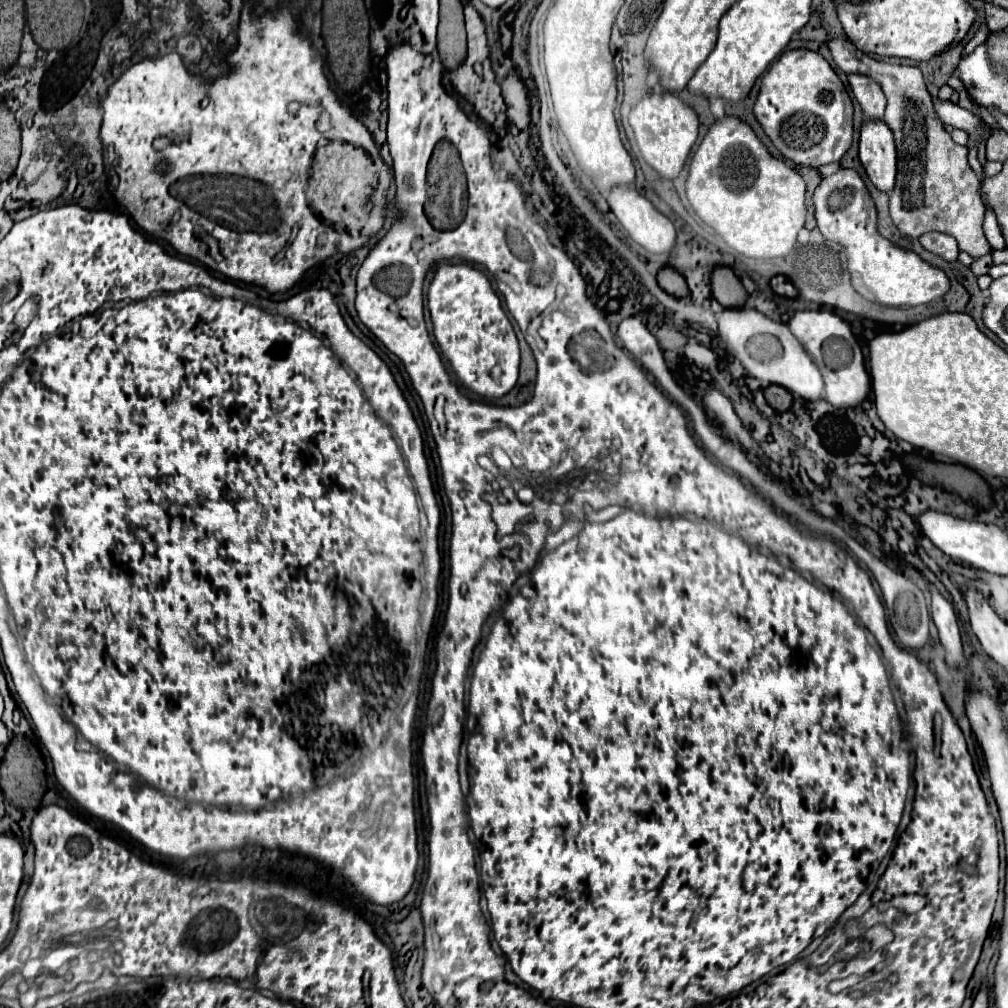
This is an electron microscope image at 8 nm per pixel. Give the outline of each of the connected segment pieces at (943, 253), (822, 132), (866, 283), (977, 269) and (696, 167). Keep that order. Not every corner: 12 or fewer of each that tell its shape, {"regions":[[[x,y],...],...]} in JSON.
{"regions":[[[929,232],[919,238],[929,252],[947,262],[959,248],[949,234]],[[787,50],[755,118],[795,164],[849,150],[853,102],[831,64]],[[855,170],[813,192],[821,234],[845,248],[851,284],[883,306],[929,304],[945,272],[879,234]],[[981,256],[971,264],[975,276],[987,274],[991,256]],[[735,116],[689,166],[687,200],[747,258],[787,256],[803,178]]]}

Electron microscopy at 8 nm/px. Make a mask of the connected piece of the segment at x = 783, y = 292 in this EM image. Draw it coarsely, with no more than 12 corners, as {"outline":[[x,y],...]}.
{"outline":[[785,276],[771,278],[771,288],[779,296],[797,298],[795,286]]}

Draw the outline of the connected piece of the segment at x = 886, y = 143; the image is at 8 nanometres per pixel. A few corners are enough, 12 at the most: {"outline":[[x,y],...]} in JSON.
{"outline":[[883,120],[865,122],[859,160],[869,180],[889,192],[897,154]]}

